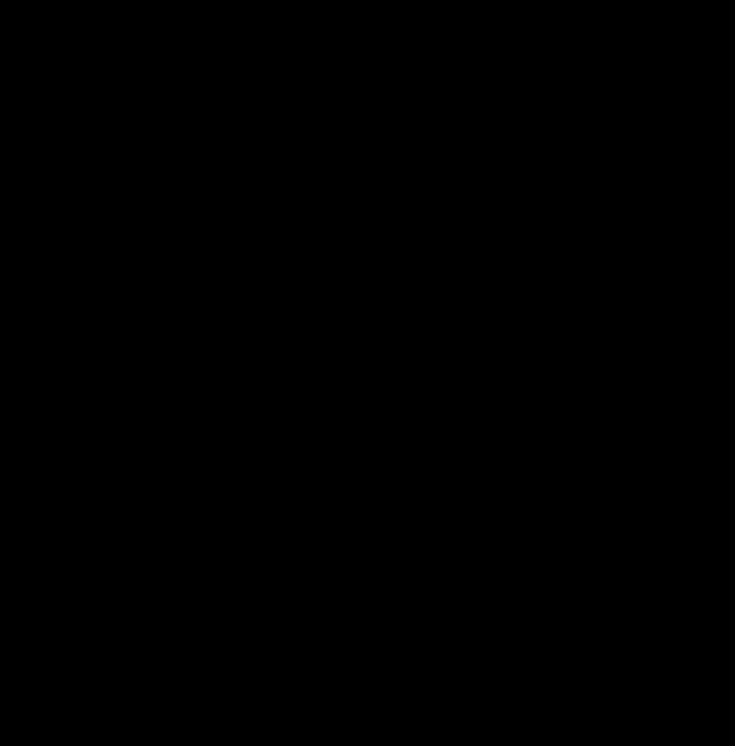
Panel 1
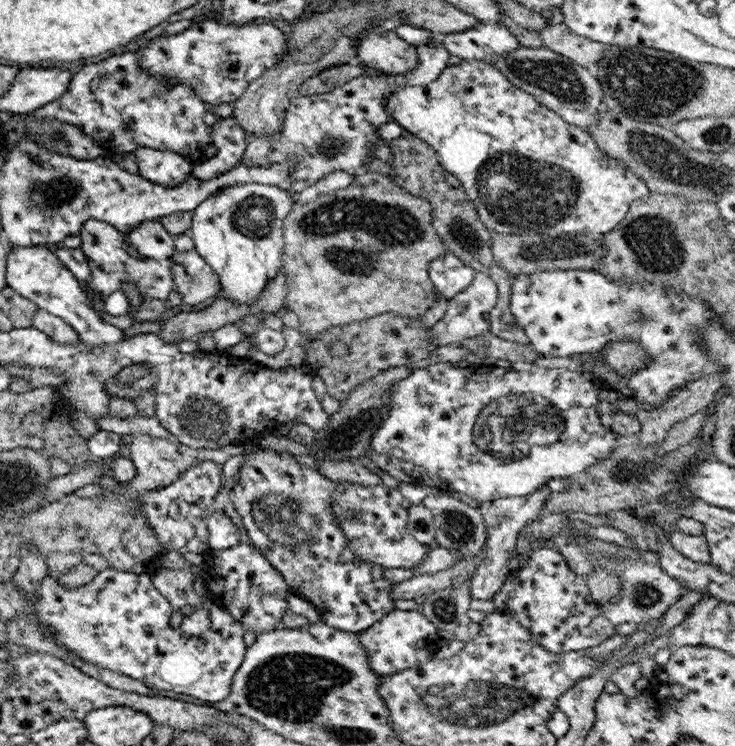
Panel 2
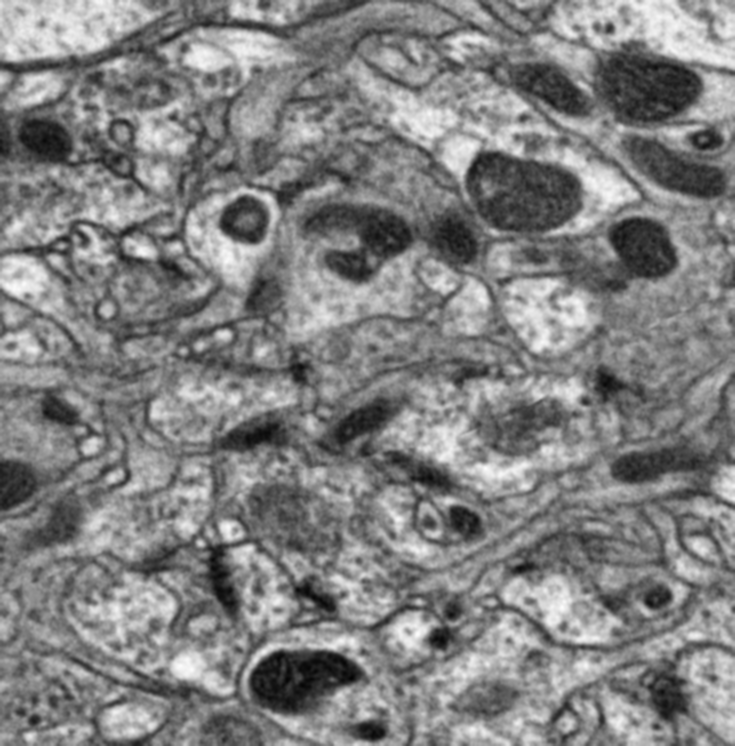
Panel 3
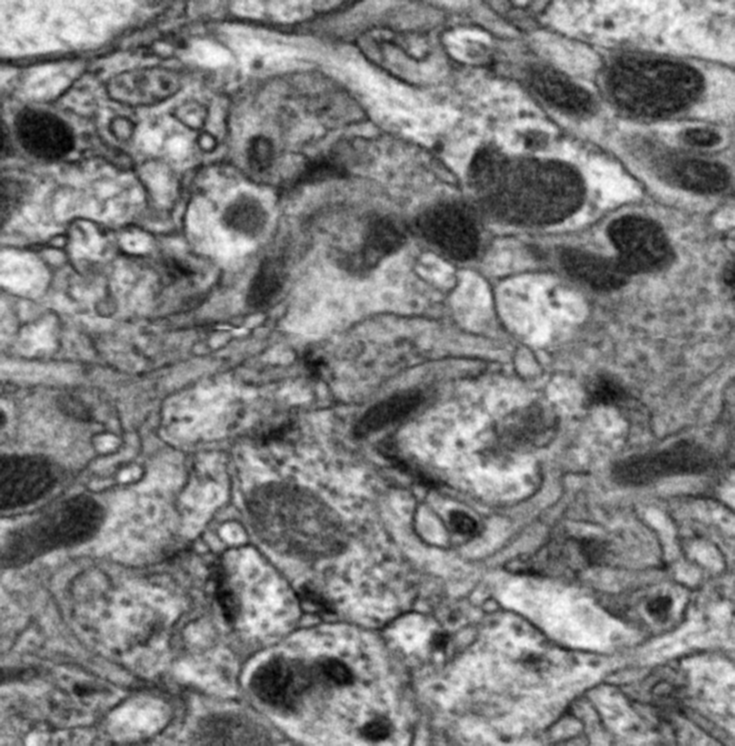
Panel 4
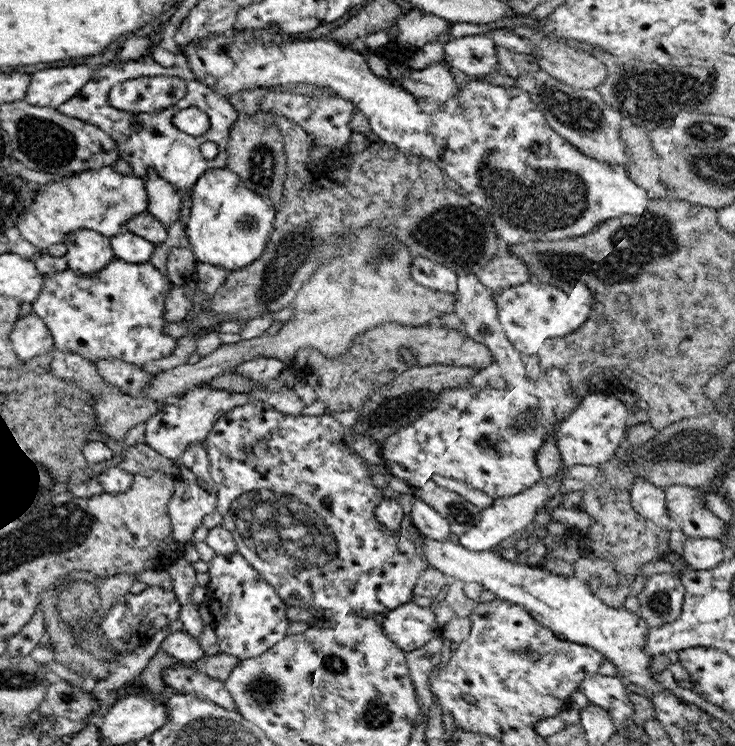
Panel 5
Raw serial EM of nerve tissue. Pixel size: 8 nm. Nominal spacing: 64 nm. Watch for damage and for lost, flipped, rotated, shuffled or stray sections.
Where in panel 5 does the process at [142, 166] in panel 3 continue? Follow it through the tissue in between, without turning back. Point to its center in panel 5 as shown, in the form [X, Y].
[163, 202]

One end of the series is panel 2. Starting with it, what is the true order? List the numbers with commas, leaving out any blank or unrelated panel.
2, 3, 4, 5

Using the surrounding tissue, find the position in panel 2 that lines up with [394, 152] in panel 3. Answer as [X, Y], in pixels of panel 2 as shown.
[402, 149]

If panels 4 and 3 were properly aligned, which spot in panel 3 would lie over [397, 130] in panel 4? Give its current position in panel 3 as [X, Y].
[397, 133]

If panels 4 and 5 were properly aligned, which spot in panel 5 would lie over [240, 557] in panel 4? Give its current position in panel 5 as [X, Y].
[227, 565]

